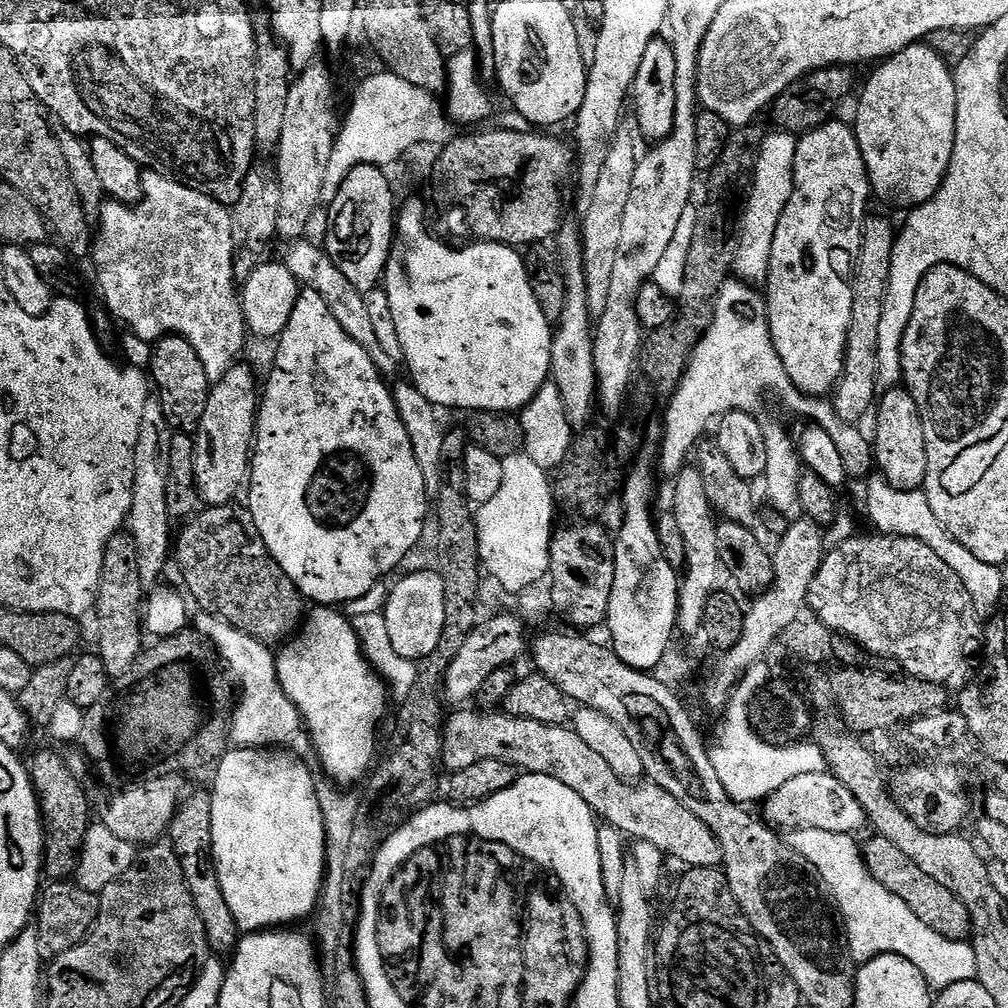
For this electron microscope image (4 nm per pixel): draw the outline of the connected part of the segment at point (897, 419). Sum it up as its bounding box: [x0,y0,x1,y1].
[874,386,928,492]

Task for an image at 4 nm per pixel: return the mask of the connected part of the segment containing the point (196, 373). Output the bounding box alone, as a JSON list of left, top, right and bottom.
[150,335,213,434]

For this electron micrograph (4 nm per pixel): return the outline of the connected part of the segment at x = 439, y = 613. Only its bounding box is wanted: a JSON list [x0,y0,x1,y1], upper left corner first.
[382,571,446,662]

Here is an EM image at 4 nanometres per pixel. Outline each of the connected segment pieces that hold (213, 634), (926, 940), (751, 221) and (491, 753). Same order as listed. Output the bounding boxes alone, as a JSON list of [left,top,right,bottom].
[[194,614,302,748],[786,828,976,990],[734,130,797,285],[443,710,723,868]]

